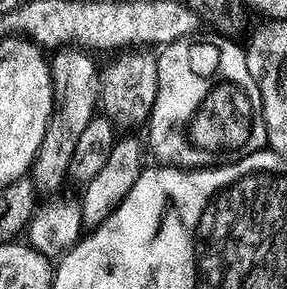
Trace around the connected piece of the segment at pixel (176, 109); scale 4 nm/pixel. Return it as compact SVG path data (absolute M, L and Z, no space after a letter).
M185 38L172 41L157 53L158 85L156 102L150 111L150 148L155 161L171 169L195 170L213 168L219 164L235 164L253 152L267 147L266 123L258 83L248 74L248 62L243 45L230 38L213 44L210 40Z

